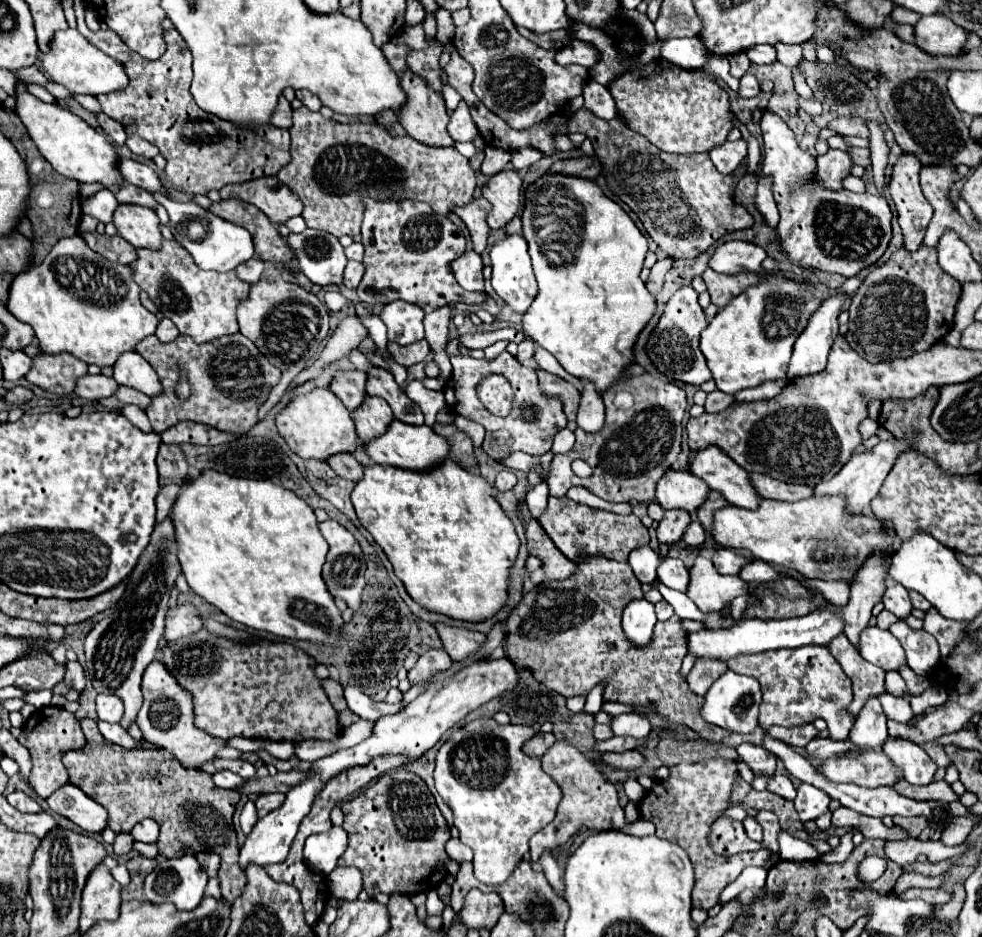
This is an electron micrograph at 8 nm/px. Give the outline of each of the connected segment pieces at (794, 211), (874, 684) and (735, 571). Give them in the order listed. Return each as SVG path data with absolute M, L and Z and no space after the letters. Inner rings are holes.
M765 111L761 131L765 159L759 179L763 175L773 177L773 195L781 213L777 237L791 261L843 277L853 277L863 267L873 265L885 253L891 239L891 209L887 201L879 195L853 193L847 189L831 191L817 185L817 181L813 181L815 159L799 149L793 131L779 115Z
M845 635L835 637L825 647L839 661L845 675L853 681L853 701L847 711L857 717L869 697L879 697L881 693L885 693L885 671L865 661Z
M715 549L713 553L713 565L721 575L739 575L743 567L751 563L749 557L733 551L733 549Z

